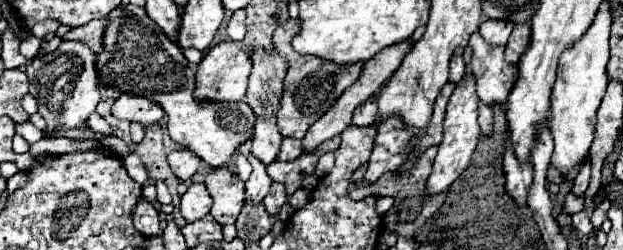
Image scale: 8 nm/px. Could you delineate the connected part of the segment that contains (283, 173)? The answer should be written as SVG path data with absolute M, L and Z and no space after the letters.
M336 136L334 140L328 140L322 144L322 148L316 148L314 152L310 154L300 154L296 160L290 160L290 162L272 162L268 164L268 176L274 180L274 182L282 182L284 188L286 188L286 194L292 196L298 188L300 188L300 180L306 176L306 174L312 174L314 168L316 168L316 162L318 158L324 154L324 152L332 152L336 150L340 144L340 138Z

